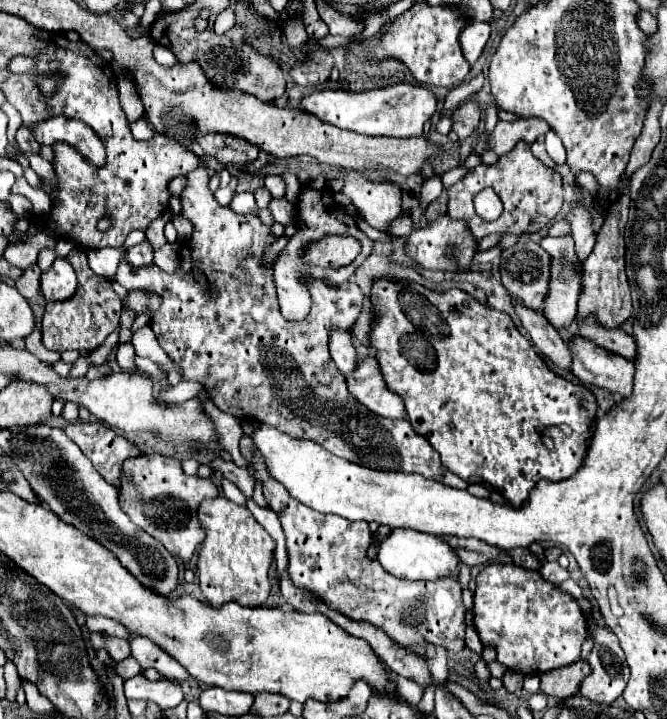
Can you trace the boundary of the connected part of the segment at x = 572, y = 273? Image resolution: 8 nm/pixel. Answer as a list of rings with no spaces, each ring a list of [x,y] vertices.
[[[571,235],[565,237],[543,237],[541,239],[541,247],[549,253],[551,257],[551,279],[549,279],[549,291],[547,297],[543,301],[543,315],[547,317],[547,321],[551,321],[551,325],[555,329],[563,329],[567,325],[571,325],[571,321],[577,315],[577,301],[579,301],[579,285],[583,281],[583,271],[575,269],[581,261],[575,253],[575,241]]]

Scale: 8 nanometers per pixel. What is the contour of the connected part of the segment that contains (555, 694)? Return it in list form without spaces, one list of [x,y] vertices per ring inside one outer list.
[[[575,661],[575,665],[567,665],[563,669],[553,669],[551,673],[541,675],[541,691],[553,699],[567,699],[579,693],[581,679],[591,673],[587,661]]]

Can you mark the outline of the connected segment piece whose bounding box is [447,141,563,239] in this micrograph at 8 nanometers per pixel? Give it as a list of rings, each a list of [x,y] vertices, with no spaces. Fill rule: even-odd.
[[[519,141],[511,153],[499,157],[495,165],[479,165],[467,173],[459,183],[449,187],[449,215],[453,219],[465,219],[475,237],[483,239],[489,233],[537,233],[549,221],[553,221],[563,205],[563,183],[561,175],[547,169],[539,159],[533,157],[531,145]],[[491,187],[503,201],[503,213],[497,221],[477,221],[473,198],[481,189]]]

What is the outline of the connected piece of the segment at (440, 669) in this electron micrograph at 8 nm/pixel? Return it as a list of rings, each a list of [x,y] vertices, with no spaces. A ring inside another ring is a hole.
[[[436,647],[435,653],[437,653],[437,657],[435,657],[435,659],[429,659],[429,669],[431,669],[431,673],[435,675],[435,679],[446,681],[449,671],[447,651],[441,647]]]

